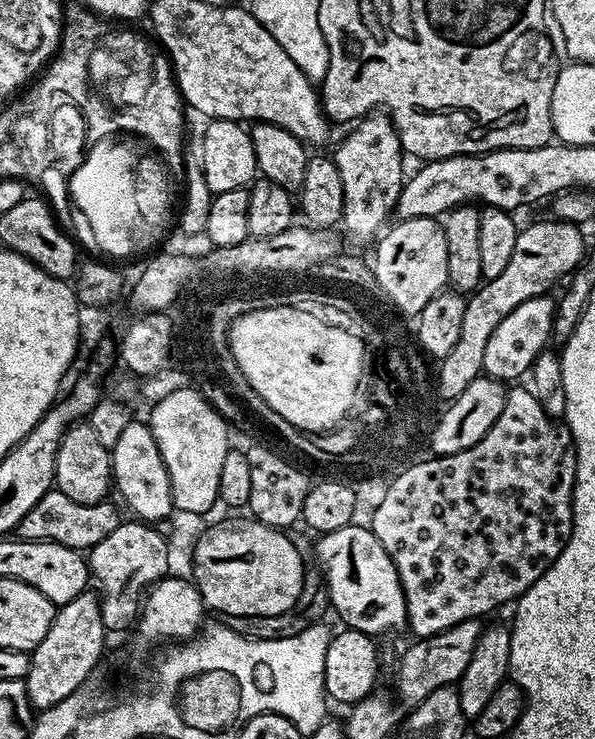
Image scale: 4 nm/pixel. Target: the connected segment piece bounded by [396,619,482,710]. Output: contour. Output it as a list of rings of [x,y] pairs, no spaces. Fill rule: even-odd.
[[[479,619],[467,620],[458,626],[450,626],[450,630],[442,630],[433,636],[417,639],[400,656],[400,665],[396,668],[396,688],[404,699],[405,709],[411,710],[421,704],[434,690],[447,688],[459,681],[461,674],[470,666],[470,658],[474,654],[474,646],[478,646],[478,638],[482,631]]]

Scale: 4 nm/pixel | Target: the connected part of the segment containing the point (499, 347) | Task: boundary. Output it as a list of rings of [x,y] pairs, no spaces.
[[[548,294],[535,296],[522,302],[522,306],[514,306],[514,310],[494,326],[494,334],[490,334],[486,342],[486,354],[482,354],[483,375],[501,382],[516,382],[523,372],[525,375],[531,369],[534,358],[545,351],[547,344],[544,343],[552,336],[554,300],[550,297]]]

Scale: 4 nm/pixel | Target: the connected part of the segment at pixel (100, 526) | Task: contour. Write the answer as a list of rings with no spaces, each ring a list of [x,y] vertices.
[[[53,490],[42,498],[38,498],[38,502],[34,502],[30,510],[26,510],[26,518],[18,522],[14,532],[21,540],[37,540],[38,542],[49,540],[67,548],[91,550],[95,544],[102,542],[102,538],[106,538],[106,534],[111,534],[121,522],[122,516],[112,502],[83,504],[74,502],[74,498],[66,498],[66,494]]]

